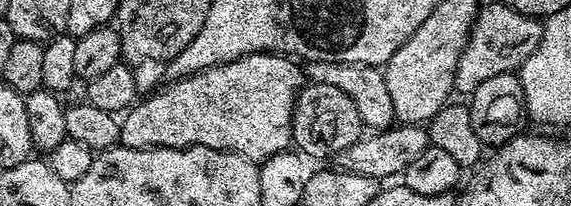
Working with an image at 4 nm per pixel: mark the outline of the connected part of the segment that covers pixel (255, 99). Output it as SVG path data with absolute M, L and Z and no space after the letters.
M248 53L235 61L213 65L203 73L194 73L173 82L169 86L171 89L147 101L139 100L121 118L121 144L133 149L187 149L193 145L203 145L209 149L229 149L251 159L267 159L289 150L294 131L294 103L300 96L304 73L302 69L298 70L296 62L278 56L282 55Z

